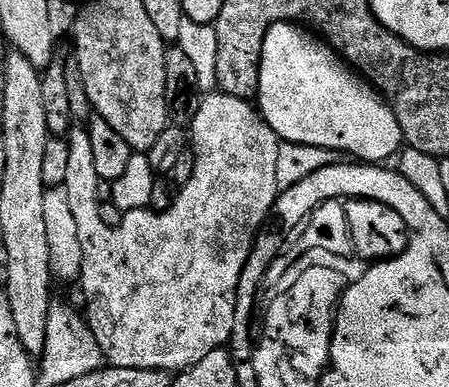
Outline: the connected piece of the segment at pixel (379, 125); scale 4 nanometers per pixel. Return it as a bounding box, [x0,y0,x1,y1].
[256,23,404,164]

